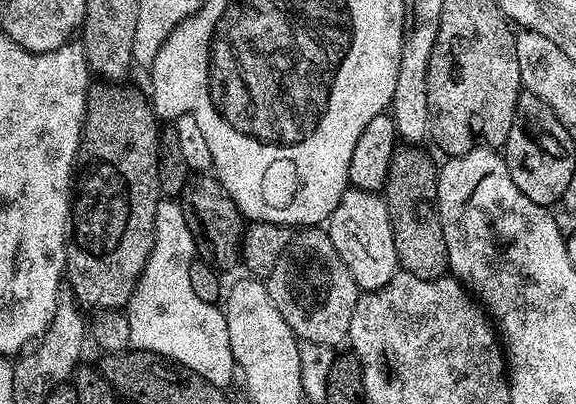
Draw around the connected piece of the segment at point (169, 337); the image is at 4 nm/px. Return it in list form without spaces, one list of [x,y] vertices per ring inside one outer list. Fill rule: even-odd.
[[[159,199],[154,223],[154,249],[150,252],[142,275],[138,277],[138,284],[124,312],[130,331],[129,347],[189,366],[208,382],[222,386],[226,380],[226,364],[210,356],[212,305],[196,298],[196,293],[192,291],[192,278],[188,278],[191,257],[186,256],[182,249],[186,244],[182,232],[189,228],[192,228],[192,224],[188,213],[177,199]]]

